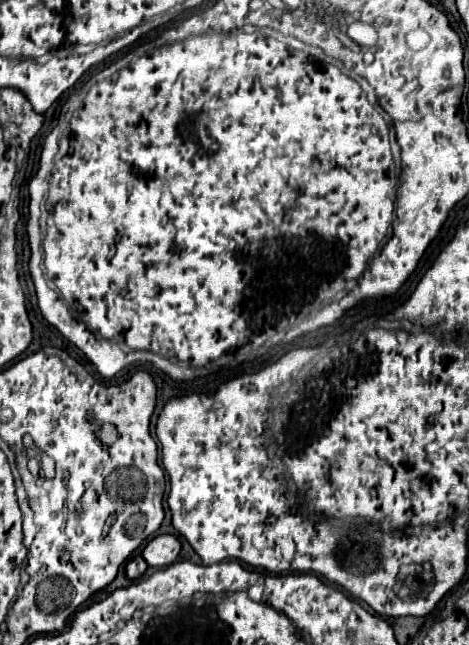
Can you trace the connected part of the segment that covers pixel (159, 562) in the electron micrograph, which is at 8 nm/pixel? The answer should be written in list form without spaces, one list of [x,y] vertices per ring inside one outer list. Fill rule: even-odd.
[[[158,534],[156,538],[152,538],[144,550],[142,550],[142,556],[144,560],[148,562],[148,566],[154,566],[154,568],[160,568],[160,566],[168,566],[172,564],[178,554],[180,554],[180,542],[176,536],[172,534]]]

